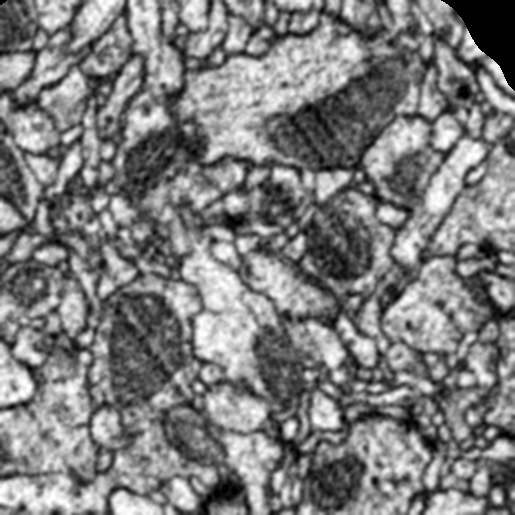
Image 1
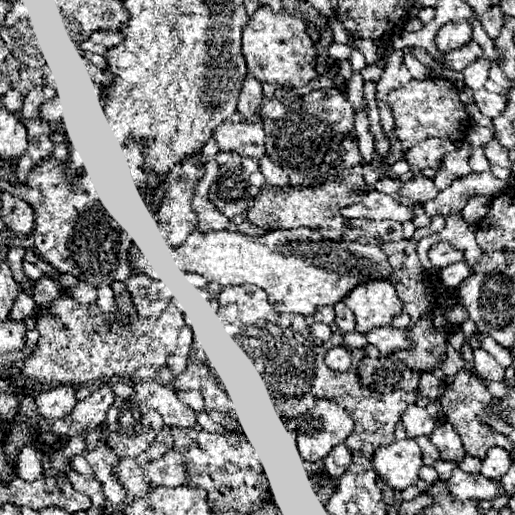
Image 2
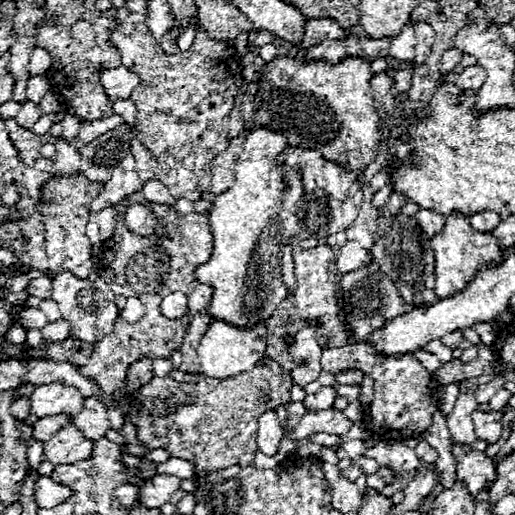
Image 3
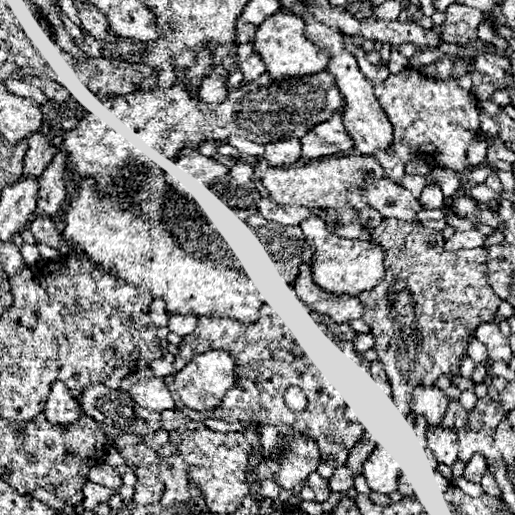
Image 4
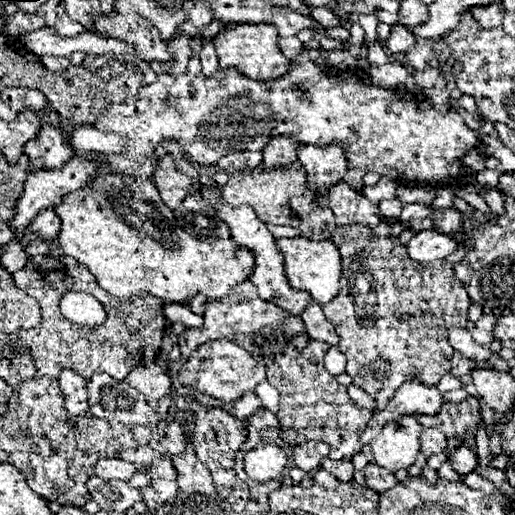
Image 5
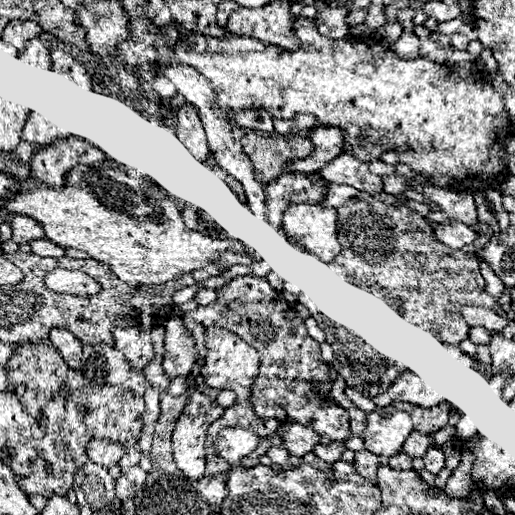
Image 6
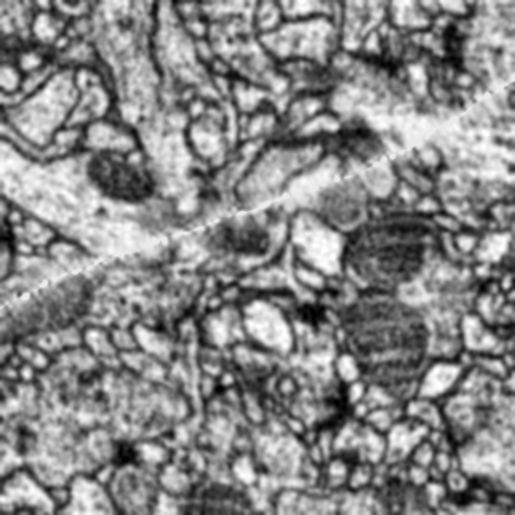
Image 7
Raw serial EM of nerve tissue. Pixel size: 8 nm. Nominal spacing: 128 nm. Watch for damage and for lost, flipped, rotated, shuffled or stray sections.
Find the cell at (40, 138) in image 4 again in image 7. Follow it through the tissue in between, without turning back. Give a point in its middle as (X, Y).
(95, 104)

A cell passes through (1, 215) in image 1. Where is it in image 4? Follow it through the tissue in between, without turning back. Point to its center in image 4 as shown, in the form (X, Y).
(62, 408)

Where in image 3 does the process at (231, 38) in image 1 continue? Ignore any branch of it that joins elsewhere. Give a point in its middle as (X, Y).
(424, 32)

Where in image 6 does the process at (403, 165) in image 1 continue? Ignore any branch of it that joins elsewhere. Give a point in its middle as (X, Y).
(273, 24)

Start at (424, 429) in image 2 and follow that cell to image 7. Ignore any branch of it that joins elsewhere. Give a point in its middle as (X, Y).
(440, 378)

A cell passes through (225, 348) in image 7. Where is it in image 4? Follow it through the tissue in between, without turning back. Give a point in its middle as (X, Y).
(265, 348)

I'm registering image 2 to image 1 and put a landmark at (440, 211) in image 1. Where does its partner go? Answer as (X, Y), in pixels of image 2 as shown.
(340, 47)

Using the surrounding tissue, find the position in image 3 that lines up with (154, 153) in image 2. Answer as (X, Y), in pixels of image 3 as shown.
(349, 128)

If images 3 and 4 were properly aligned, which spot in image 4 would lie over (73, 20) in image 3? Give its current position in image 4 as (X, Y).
(0, 458)

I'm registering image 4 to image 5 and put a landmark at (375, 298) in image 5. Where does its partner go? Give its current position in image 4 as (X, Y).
(407, 283)

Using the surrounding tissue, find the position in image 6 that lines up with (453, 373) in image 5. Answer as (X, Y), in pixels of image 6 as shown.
(467, 347)

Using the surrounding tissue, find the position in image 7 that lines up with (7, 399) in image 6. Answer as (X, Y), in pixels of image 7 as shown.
(33, 396)

